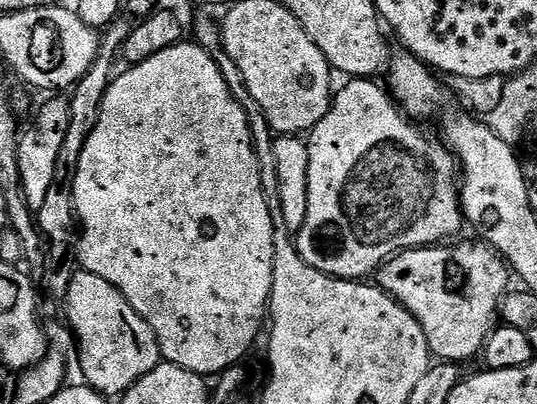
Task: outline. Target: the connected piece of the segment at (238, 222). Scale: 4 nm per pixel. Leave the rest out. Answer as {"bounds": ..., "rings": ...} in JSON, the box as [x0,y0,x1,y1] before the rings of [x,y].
{"bounds":[73,40,273,376],"rings":[[[182,40],[176,46],[151,56],[151,60],[129,66],[126,71],[126,74],[118,73],[110,82],[95,128],[79,156],[77,175],[73,177],[73,208],[76,221],[82,226],[81,243],[78,246],[76,243],[75,258],[79,266],[81,261],[80,269],[84,273],[110,282],[129,301],[131,308],[143,316],[145,323],[155,332],[164,361],[202,376],[217,376],[222,370],[236,367],[240,363],[237,361],[252,348],[261,325],[263,330],[273,283],[273,221],[263,196],[249,118],[231,96],[227,80],[223,80],[223,72],[219,72],[212,53],[198,46],[196,41]]]}

